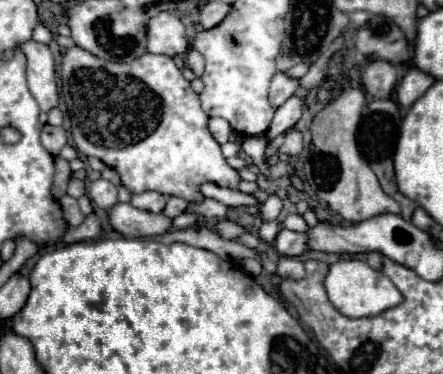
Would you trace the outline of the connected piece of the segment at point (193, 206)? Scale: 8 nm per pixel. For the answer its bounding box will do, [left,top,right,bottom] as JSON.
[187,198,229,218]

